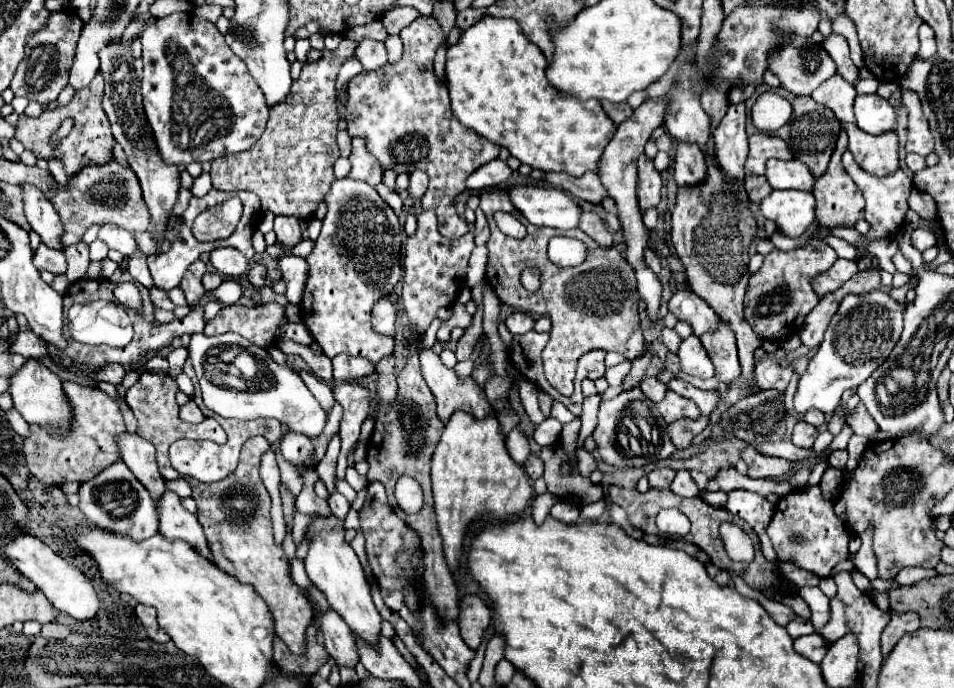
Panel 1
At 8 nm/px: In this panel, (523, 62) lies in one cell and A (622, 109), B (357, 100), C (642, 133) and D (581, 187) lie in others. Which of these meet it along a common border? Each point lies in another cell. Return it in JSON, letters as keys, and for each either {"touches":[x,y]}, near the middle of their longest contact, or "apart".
{"A":{"touches":[607,115]},"B":{"touches":[465,125]},"C":{"touches":[603,149]},"D":{"touches":[570,173]}}

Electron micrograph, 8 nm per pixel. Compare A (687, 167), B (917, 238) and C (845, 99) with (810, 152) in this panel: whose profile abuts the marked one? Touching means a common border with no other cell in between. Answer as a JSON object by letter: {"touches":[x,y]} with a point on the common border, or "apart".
{"A":"apart","B":"apart","C":{"touches":[827,107]}}

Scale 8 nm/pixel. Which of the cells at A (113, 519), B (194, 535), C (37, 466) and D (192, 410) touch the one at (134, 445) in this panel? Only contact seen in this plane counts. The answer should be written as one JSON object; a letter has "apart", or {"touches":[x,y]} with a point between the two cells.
{"A":{"touches":[138,479]},"B":{"touches":[162,494]},"C":{"touches":[117,444]},"D":"apart"}

